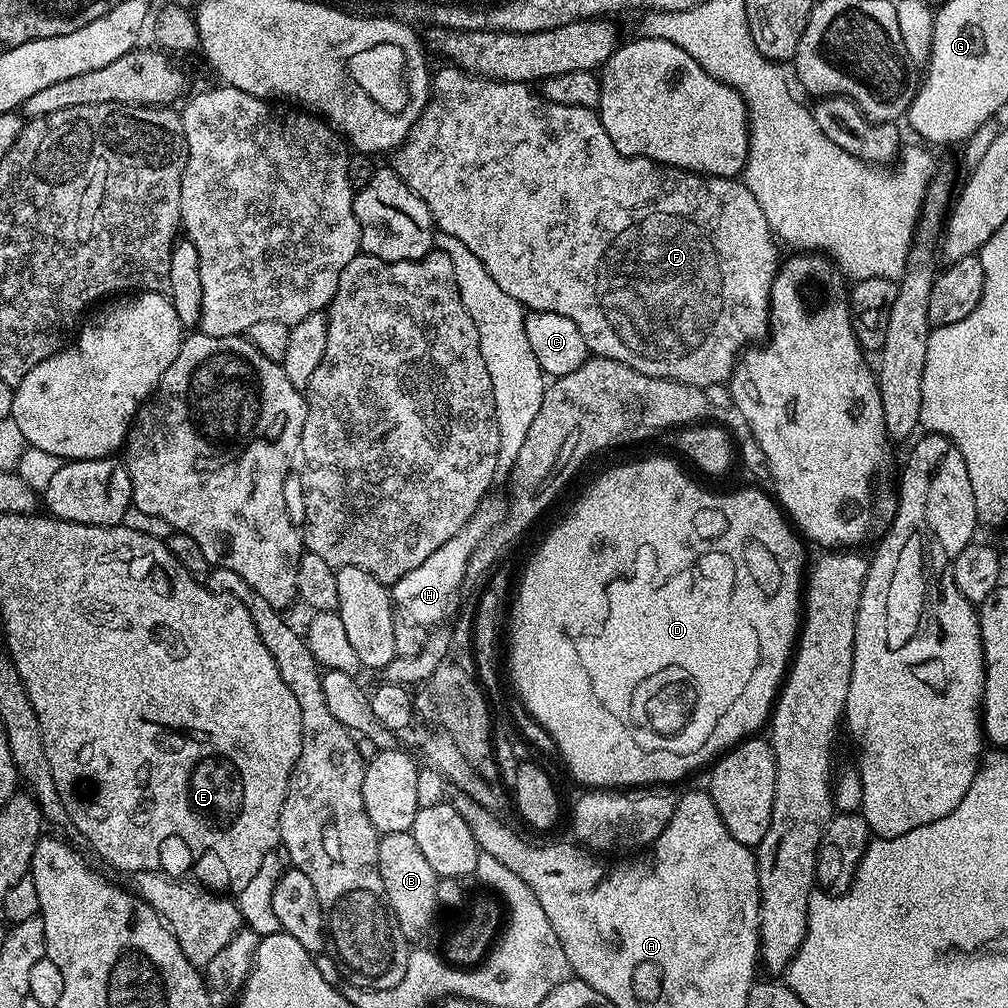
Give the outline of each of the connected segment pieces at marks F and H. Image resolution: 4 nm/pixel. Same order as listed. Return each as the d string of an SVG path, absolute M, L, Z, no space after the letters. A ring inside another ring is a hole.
M455 66L443 67L435 69L424 113L390 160L391 168L402 177L406 186L426 202L433 225L469 248L478 257L478 262L490 270L490 278L494 278L494 282L498 282L498 286L502 286L502 290L523 304L525 309L553 312L562 314L562 318L570 318L570 322L582 330L592 356L614 358L614 362L622 362L647 376L682 382L695 388L708 389L731 380L736 362L745 349L769 335L772 283L782 263L782 255L776 249L777 237L766 222L766 214L762 214L762 206L758 206L747 186L736 178L686 172L683 168L657 164L645 156L624 156L616 149L599 115L591 108L550 102L537 89L535 92L535 87L526 84L485 80L483 76L470 76Z
M492 494L485 496L470 522L466 522L466 526L462 526L462 530L458 530L450 542L442 542L442 546L438 546L438 550L434 550L434 554L422 562L422 566L414 566L410 574L402 574L402 578L390 585L393 605L399 611L410 614L414 622L425 626L440 626L443 620L455 614L456 603L460 600L460 587L466 584L470 554L478 542L482 542L482 538L486 538L486 534L490 534L490 530L494 530L494 526L498 526L504 519L505 501L495 500L494 497Z

